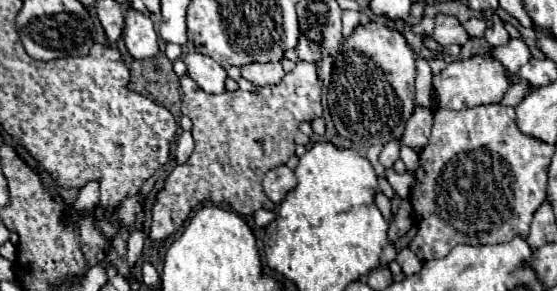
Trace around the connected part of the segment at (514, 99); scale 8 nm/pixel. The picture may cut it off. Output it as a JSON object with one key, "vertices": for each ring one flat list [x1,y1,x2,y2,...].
{"vertices":[[522,81,522,83,516,83,516,85,512,85,510,89,508,89,508,93,502,97,502,101,500,101,500,105,508,105,508,107,516,107,524,97,526,97,526,93,528,93,528,83,526,81]]}

